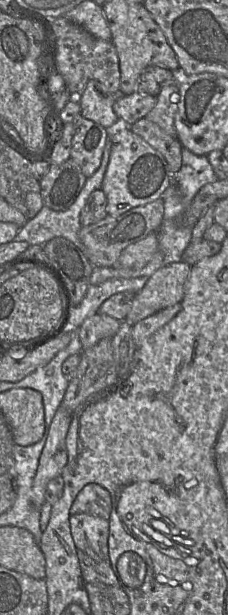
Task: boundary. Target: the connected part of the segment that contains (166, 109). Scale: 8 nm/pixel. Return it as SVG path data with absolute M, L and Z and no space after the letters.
M178 82L163 86L156 99L156 106L145 117L156 123L167 134L176 136L174 118L180 99Z

